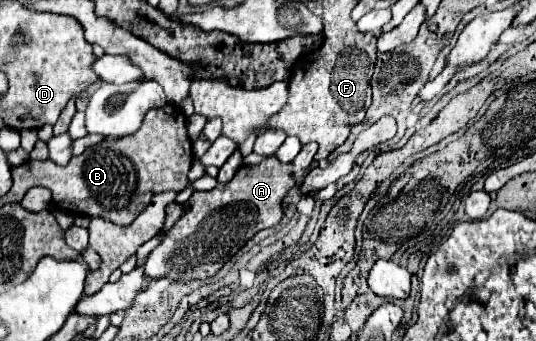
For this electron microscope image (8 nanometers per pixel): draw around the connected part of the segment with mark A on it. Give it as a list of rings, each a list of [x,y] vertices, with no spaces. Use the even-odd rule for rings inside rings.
[[[269,130],[255,142],[255,154],[263,156],[263,162],[257,166],[241,166],[229,184],[217,184],[209,192],[193,192],[187,206],[189,210],[175,222],[175,226],[167,232],[163,242],[147,256],[145,276],[147,278],[163,278],[171,276],[177,280],[205,280],[215,276],[215,272],[231,258],[231,254],[241,248],[247,240],[251,240],[263,228],[275,228],[283,218],[283,198],[295,188],[301,178],[307,174],[313,156],[317,152],[317,144],[305,144],[293,162],[283,164],[277,160],[277,150],[283,144],[285,134],[279,130]],[[193,238],[193,252],[183,252],[189,248],[189,240]],[[175,264],[185,268],[175,270]]]

